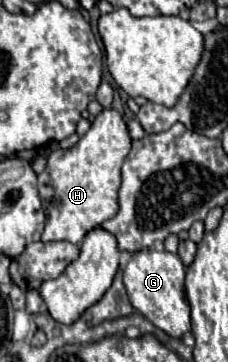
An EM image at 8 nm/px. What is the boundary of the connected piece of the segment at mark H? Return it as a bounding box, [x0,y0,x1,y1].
[37,109,131,245]

